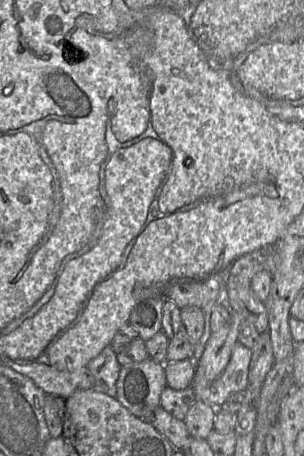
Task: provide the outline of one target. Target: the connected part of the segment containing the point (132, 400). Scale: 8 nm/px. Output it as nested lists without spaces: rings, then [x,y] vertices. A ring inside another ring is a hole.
[[[150,357],[131,365],[122,366],[117,380],[116,399],[133,415],[150,420],[154,411],[161,406],[161,394],[166,384],[165,364],[158,363]]]

